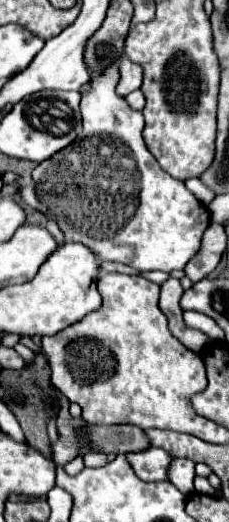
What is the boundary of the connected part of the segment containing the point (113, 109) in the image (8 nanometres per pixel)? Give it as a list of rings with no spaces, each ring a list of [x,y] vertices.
[[[111,65],[99,77],[91,79],[91,91],[81,97],[81,137],[51,159],[39,163],[33,169],[31,179],[19,189],[19,195],[29,207],[43,213],[47,219],[53,219],[67,241],[87,245],[99,261],[119,261],[139,273],[155,269],[169,273],[173,269],[183,269],[199,251],[201,235],[209,225],[209,211],[191,191],[187,191],[183,181],[167,175],[149,153],[143,139],[143,115],[133,111],[127,101],[115,93],[117,81],[117,65]]]

